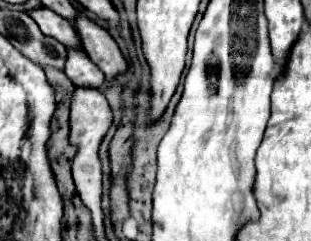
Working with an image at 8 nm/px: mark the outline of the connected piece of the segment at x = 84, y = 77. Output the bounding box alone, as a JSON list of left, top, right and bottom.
[65,49,105,89]

